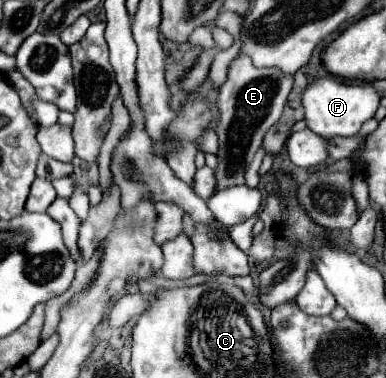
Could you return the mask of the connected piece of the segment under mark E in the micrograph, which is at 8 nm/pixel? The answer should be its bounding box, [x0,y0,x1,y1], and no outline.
[215,55,293,191]

